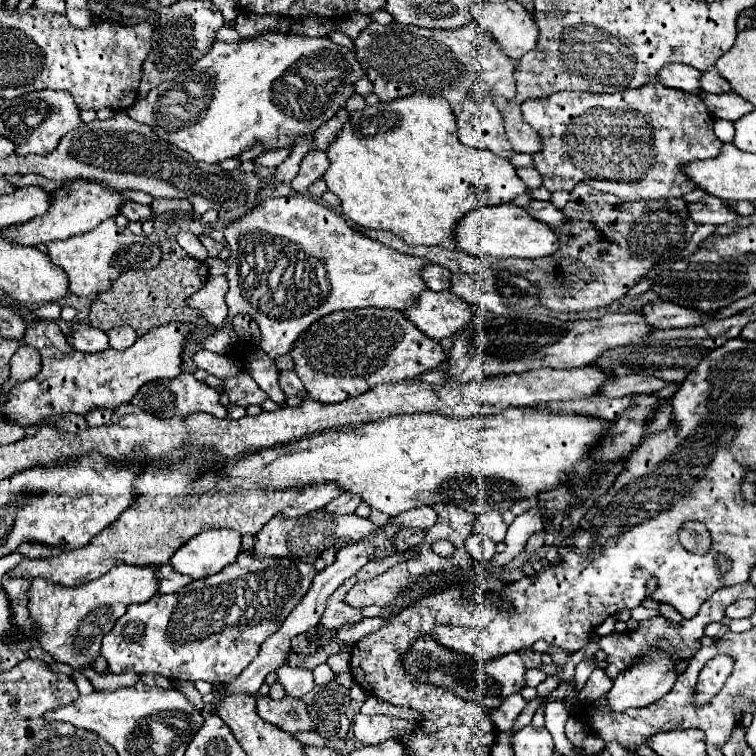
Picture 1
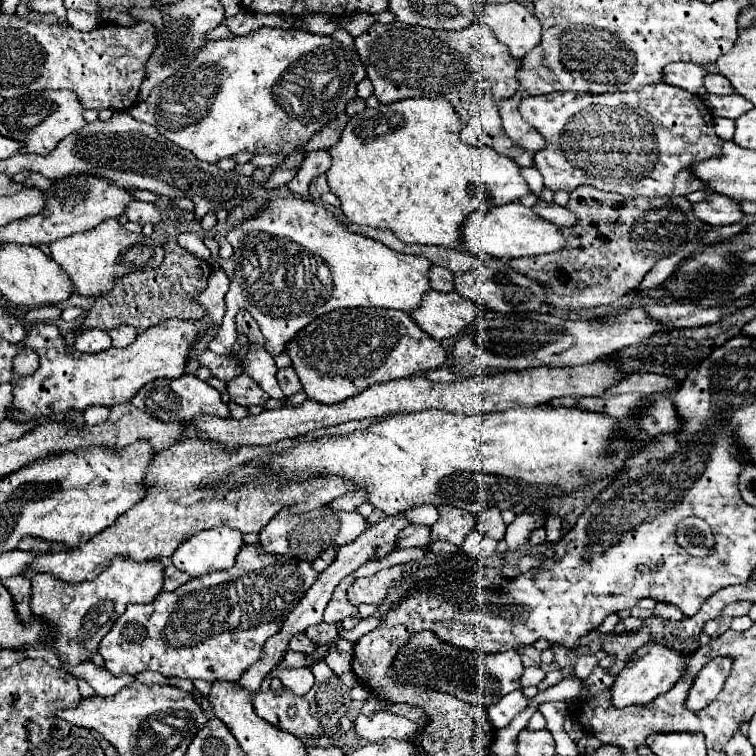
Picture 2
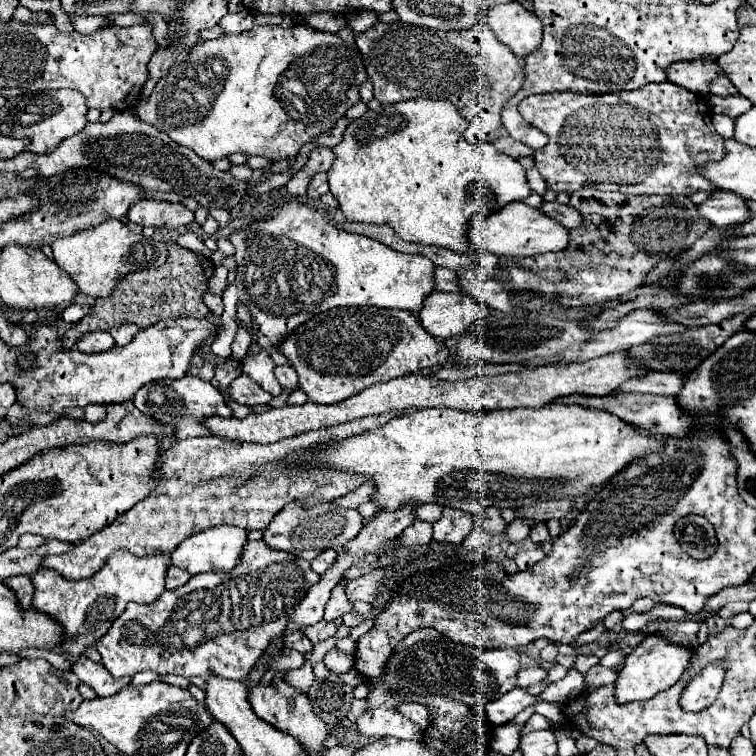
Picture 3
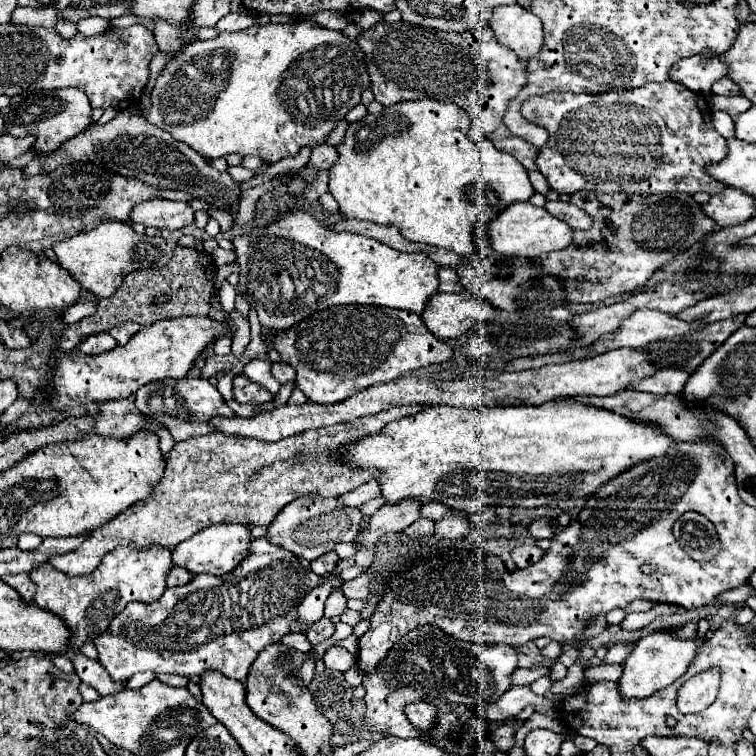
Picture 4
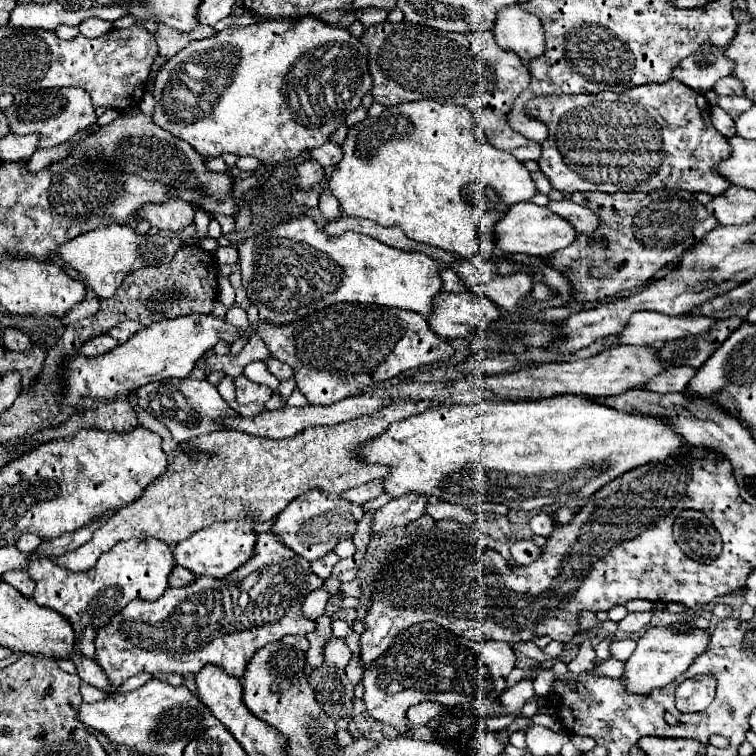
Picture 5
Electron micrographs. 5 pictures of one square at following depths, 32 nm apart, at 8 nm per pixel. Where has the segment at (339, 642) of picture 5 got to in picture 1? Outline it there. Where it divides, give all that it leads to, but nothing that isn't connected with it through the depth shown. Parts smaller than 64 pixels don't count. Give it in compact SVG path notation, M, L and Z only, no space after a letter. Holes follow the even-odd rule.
M338 652L332 654L326 662L334 674L342 674L342 672L350 672L350 654L348 652Z

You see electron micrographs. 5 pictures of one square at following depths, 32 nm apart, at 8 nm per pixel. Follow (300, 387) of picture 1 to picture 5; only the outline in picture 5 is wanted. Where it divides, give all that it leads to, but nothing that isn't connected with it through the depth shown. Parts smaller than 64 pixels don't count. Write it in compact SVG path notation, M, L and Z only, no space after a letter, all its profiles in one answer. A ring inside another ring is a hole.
M266 358L264 364L268 366L268 370L278 378L278 380L286 380L286 378L292 378L292 368L288 368L288 364L276 360L276 358Z

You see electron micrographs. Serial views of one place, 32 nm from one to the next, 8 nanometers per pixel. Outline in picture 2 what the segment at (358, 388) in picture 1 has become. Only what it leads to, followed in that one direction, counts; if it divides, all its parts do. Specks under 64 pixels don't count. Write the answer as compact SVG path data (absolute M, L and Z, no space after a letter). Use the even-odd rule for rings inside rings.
M340 308L318 316L286 344L284 354L290 356L292 368L296 370L308 398L320 404L338 404L376 382L406 378L424 370L438 368L446 362L444 346L432 340L432 336L424 334L408 312L384 308Z

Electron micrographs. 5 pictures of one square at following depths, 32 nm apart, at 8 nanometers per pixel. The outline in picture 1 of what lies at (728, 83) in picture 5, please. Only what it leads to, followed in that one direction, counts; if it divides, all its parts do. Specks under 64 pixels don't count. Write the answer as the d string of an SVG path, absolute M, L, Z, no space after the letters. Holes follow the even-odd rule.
M714 66L704 72L704 76L702 76L702 88L706 92L712 92L712 94L728 94L728 92L732 92L728 80L724 80Z

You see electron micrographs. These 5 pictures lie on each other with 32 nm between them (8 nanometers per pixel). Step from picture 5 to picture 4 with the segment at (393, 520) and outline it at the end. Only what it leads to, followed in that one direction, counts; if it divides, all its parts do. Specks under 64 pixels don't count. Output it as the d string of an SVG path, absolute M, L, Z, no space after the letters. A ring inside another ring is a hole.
M404 498L404 500L398 500L396 504L384 504L370 518L368 530L362 534L360 542L366 548L372 548L374 542L382 540L384 534L404 530L406 526L410 526L420 518L420 508L422 508L420 498Z

